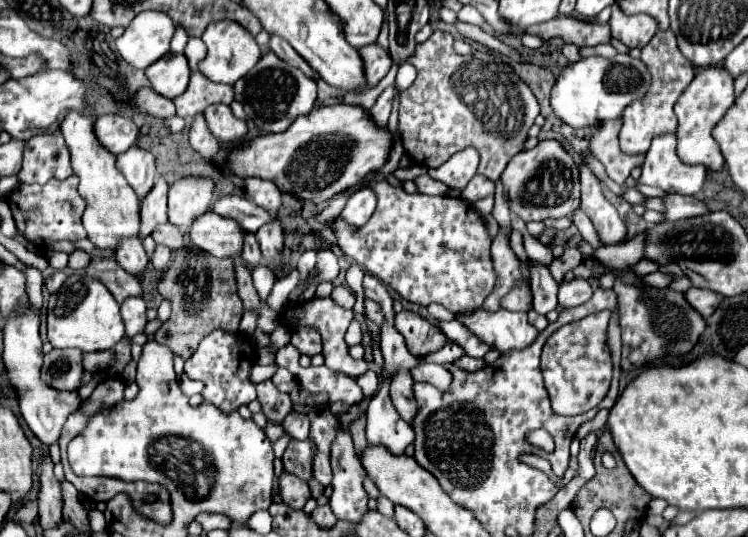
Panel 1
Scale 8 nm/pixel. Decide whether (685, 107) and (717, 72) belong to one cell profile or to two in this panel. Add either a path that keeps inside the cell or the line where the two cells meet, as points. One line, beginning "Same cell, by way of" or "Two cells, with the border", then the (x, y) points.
Same cell, by way of (692, 102)

